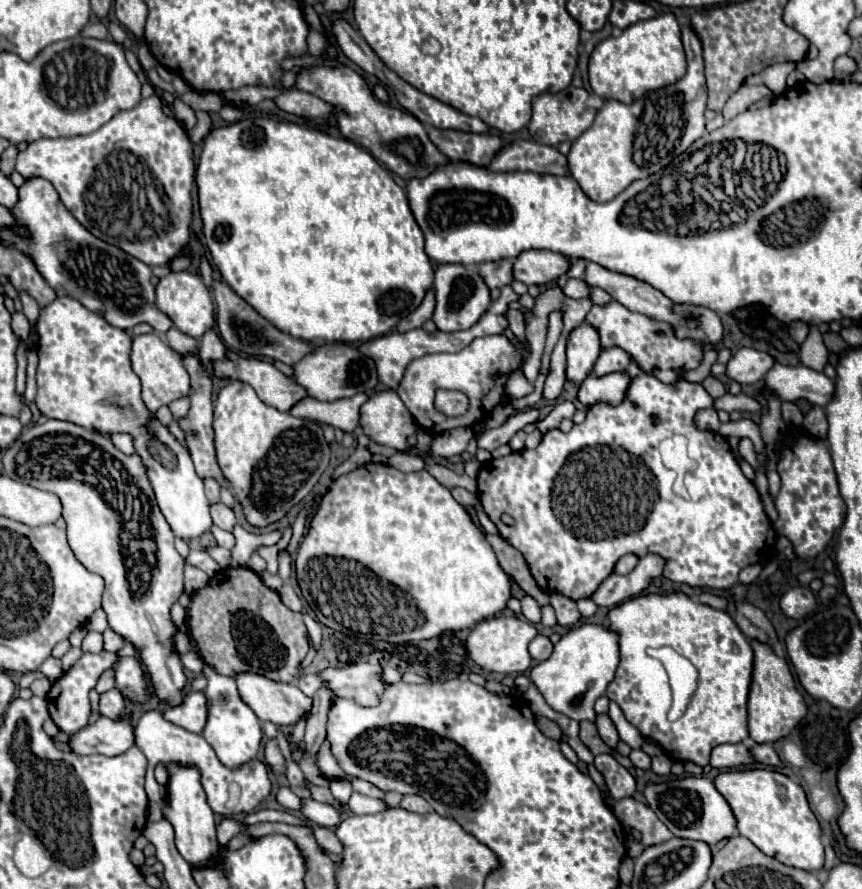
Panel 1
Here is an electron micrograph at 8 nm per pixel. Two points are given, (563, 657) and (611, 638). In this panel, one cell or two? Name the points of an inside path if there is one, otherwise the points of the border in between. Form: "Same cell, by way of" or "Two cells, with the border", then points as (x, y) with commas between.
Same cell, by way of (561, 654), (572, 640)

